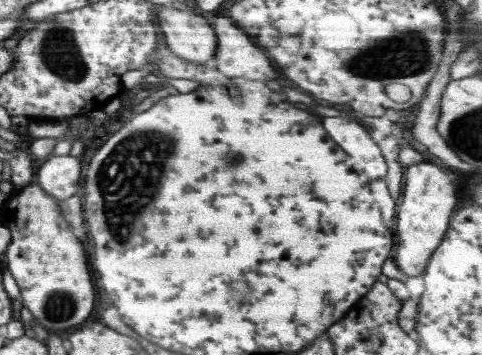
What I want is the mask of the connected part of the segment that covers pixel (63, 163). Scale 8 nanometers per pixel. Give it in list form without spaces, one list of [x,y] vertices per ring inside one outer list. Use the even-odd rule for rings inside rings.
[[[71,155],[49,156],[34,175],[34,183],[40,185],[50,196],[62,201],[81,193],[80,157]]]

